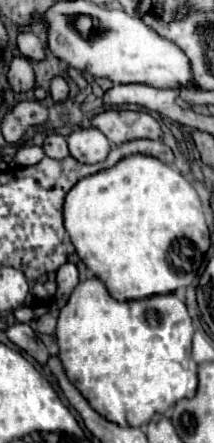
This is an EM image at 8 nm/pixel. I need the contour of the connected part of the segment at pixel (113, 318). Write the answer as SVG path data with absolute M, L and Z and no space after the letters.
M96 277L76 285L68 303L60 311L56 326L58 357L64 365L70 383L74 383L74 387L92 403L94 411L122 427L140 427L152 419L152 407L154 413L164 413L176 401L184 397L190 399L196 395L196 361L192 359L192 365L188 365L188 353L192 353L192 333L192 318L186 311L184 301L180 301L174 293L152 295L148 297L148 301L120 303L108 293L106 285Z

